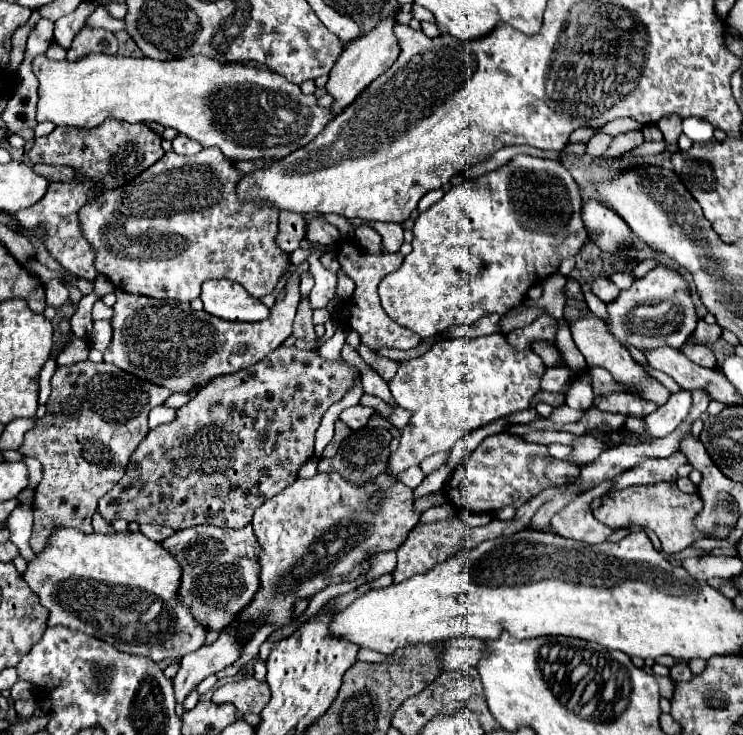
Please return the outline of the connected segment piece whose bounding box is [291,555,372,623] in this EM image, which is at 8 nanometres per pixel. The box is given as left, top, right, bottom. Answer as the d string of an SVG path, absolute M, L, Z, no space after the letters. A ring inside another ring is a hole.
M372 555L366 557L362 563L362 572L359 577L355 580L345 581L338 584L332 584L322 591L316 593L309 601L306 611L299 617L294 617L292 622L298 621L304 623L308 618L315 615L328 601L335 596L347 593L359 587L366 582L366 573L369 570L370 559Z

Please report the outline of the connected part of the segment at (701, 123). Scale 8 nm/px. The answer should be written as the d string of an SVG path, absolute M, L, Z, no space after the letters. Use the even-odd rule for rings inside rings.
M694 117L684 119L682 127L684 127L684 135L690 137L694 143L706 143L714 137L714 127L704 119L694 119Z

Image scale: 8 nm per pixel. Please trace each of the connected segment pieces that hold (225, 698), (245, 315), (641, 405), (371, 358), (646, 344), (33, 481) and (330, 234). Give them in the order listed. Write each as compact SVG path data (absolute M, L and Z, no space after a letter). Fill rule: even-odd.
M246 677L242 681L232 681L214 689L214 703L232 703L242 715L260 713L270 701L270 689L266 683Z
M224 279L206 281L202 285L200 299L206 313L226 321L258 323L264 321L266 315L270 315L270 309L258 299L246 295L244 287L238 287L238 283L230 283Z
M614 393L614 395L596 395L594 397L594 407L600 411L612 411L612 413L624 413L632 417L646 417L658 407L650 401L638 399L632 393Z
M360 345L358 347L358 353L362 355L362 359L382 377L382 379L386 379L386 381L390 381L390 377L394 377L394 373L396 373L396 367L398 367L398 363L396 361L392 361L392 359L386 359L386 357L380 357L380 355L376 355L374 351L370 351L368 347L364 347L364 345Z
M658 265L642 279L636 279L628 289L622 289L618 297L608 303L608 317L604 323L624 347L632 345L640 351L654 351L656 347L682 347L694 333L698 317L690 301L688 283L676 271Z
M26 457L24 463L28 465L28 471L30 471L30 485L28 487L36 489L38 483L40 483L40 479L42 479L42 465L36 459L32 459L32 457Z
M314 219L308 229L306 229L306 237L314 243L322 243L322 245L334 245L340 239L340 231L326 223L324 219Z

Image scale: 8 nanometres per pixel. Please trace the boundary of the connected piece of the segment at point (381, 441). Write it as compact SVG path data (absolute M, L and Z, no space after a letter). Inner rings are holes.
M362 427L358 431L354 431L350 437L346 437L342 441L342 447L338 447L336 455L332 459L318 459L318 471L320 473L340 473L346 481L354 483L354 485L364 485L364 483L372 483L380 473L386 471L386 463L388 463L388 455L390 455L390 431L382 429L382 427Z

